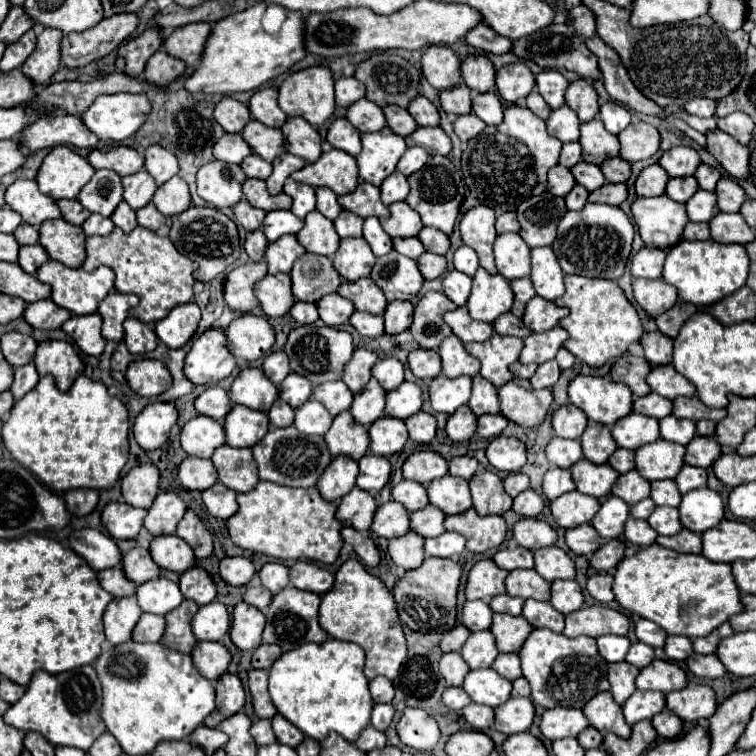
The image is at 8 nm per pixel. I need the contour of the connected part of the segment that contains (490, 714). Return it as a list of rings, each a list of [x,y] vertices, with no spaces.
[[[468,704],[464,710],[464,718],[476,728],[476,730],[486,730],[494,724],[494,708],[484,706],[484,704]]]

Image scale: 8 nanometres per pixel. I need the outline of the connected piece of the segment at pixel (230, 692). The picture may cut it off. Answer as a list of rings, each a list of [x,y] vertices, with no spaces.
[[[224,674],[216,680],[216,710],[204,720],[204,724],[216,728],[216,724],[240,712],[244,708],[244,700],[246,698],[240,678],[234,674]]]

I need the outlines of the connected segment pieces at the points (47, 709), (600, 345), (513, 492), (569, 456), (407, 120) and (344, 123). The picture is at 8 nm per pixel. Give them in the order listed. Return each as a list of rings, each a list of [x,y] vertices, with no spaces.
[[[82,666],[62,674],[48,674],[40,670],[32,676],[32,682],[20,702],[8,708],[4,722],[24,732],[40,732],[54,746],[74,746],[86,752],[92,742],[106,732],[106,726],[100,718],[100,708],[102,688],[94,666]]]
[[[566,276],[564,282],[566,294],[558,298],[556,304],[570,308],[570,314],[560,320],[560,326],[570,334],[564,346],[576,358],[586,362],[588,366],[602,366],[612,358],[620,358],[632,342],[640,340],[640,336],[644,334],[640,316],[616,282],[600,282],[580,276]]]
[[[522,472],[508,474],[508,476],[504,478],[504,488],[506,488],[506,492],[508,492],[512,498],[516,498],[520,492],[524,492],[526,488],[530,488],[530,478],[528,478],[526,474],[522,474]]]
[[[552,438],[546,446],[546,456],[550,464],[560,468],[570,468],[578,460],[582,460],[582,446],[580,440],[566,440],[566,438]]]
[[[386,106],[384,108],[384,114],[386,114],[386,122],[388,126],[398,134],[398,136],[408,136],[412,134],[418,124],[416,120],[410,116],[408,110],[400,110],[400,106]]]
[[[338,118],[334,120],[334,124],[330,126],[328,130],[328,136],[326,140],[338,148],[338,150],[344,150],[352,156],[358,156],[360,154],[360,132],[346,120],[346,118]]]

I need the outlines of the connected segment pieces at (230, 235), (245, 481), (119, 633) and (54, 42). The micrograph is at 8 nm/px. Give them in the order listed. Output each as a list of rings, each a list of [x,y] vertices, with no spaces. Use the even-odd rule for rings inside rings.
[[[190,206],[184,214],[174,216],[170,240],[174,242],[174,246],[178,248],[178,252],[182,256],[186,256],[198,264],[194,270],[194,278],[200,282],[214,280],[220,272],[230,268],[240,256],[240,238],[238,238],[236,224],[226,214],[222,214],[220,210],[210,208],[210,206],[206,206],[206,208]]]
[[[224,444],[214,452],[212,462],[218,470],[218,480],[236,492],[250,492],[258,484],[258,470],[256,470],[256,462],[252,458],[250,448],[232,448],[232,446]]]
[[[114,598],[108,604],[108,610],[104,614],[104,628],[106,628],[106,640],[112,646],[124,644],[132,638],[132,630],[140,618],[142,610],[136,604],[136,598]]]
[[[44,30],[38,36],[36,50],[22,66],[22,74],[34,82],[34,86],[48,84],[54,72],[60,68],[60,30]]]

